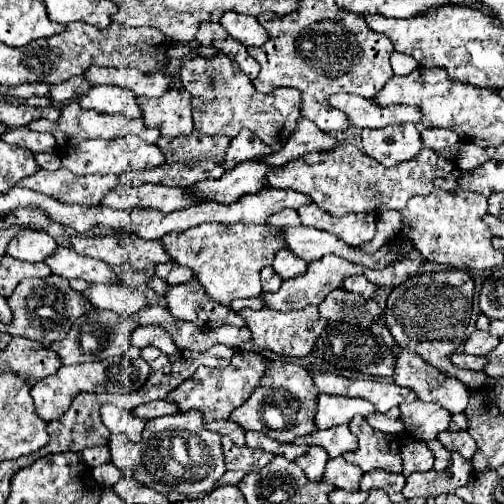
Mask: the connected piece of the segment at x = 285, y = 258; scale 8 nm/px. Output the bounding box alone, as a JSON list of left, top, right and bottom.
[274,249,308,279]

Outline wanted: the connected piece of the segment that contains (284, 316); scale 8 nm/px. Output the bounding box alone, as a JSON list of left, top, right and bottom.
[238,305,326,357]

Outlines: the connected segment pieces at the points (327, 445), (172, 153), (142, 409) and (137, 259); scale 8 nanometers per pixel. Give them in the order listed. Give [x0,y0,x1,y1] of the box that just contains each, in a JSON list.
[[294,425,358,457],[122,133,230,187],[134,399,178,421],[122,235,170,269]]

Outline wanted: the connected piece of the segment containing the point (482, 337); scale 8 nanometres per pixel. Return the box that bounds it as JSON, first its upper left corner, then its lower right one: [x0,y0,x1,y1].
[464,331,498,355]

